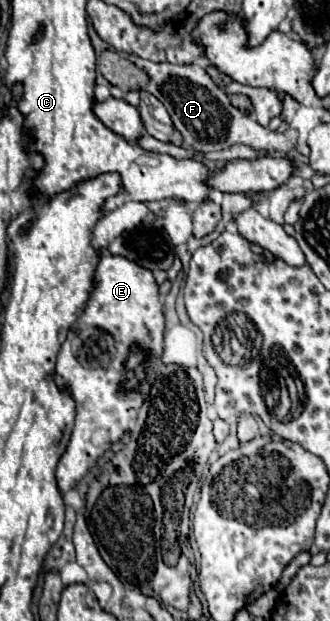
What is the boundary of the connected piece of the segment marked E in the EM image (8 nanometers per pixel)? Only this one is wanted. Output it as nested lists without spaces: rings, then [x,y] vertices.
[[[102,254],[96,288],[74,330],[78,338],[68,338],[62,344],[56,362],[56,382],[68,386],[76,400],[76,424],[56,468],[62,494],[72,490],[98,458],[130,430],[130,422],[138,416],[162,368],[164,312],[154,274],[124,256]]]

